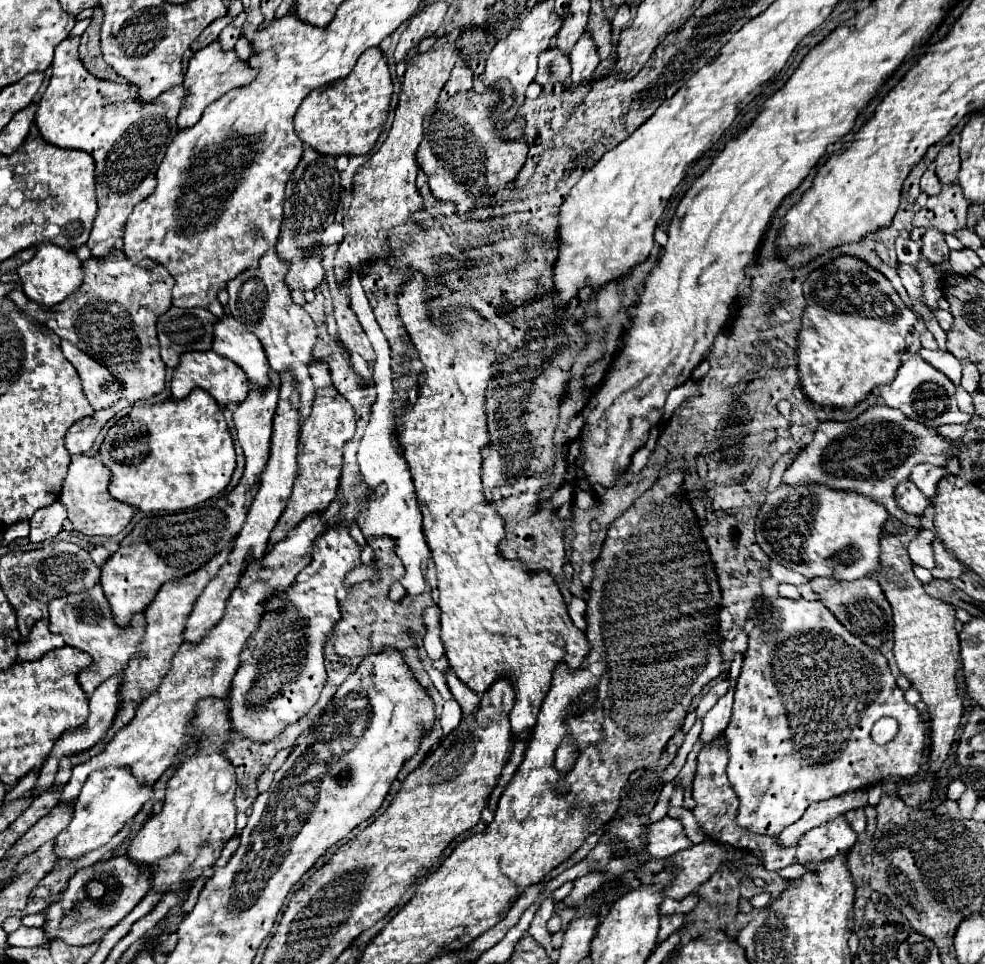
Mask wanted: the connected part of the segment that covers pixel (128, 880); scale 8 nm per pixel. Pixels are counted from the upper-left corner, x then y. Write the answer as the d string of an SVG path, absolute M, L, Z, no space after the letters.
M117 856L113 860L99 860L87 868L77 870L77 874L69 880L65 892L59 894L59 900L51 904L45 912L47 922L45 944L49 946L53 940L63 940L69 946L89 946L99 942L113 926L117 926L149 892L149 872L141 870L127 856Z

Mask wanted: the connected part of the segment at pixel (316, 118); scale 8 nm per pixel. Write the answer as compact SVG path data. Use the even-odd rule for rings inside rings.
M369 48L361 54L357 66L345 80L335 82L329 88L313 90L313 94L305 98L295 116L297 136L301 138L301 142L311 146L319 154L329 156L367 154L375 146L379 134L385 128L391 94L393 80L389 74L389 66L383 58L383 52L379 48Z

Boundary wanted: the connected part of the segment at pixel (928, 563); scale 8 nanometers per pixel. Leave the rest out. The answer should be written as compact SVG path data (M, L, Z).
M923 530L919 532L911 544L907 546L909 550L909 558L915 566L923 566L927 570L931 570L935 566L935 560L933 560L933 548L931 548L931 540L933 540L933 532L931 530Z

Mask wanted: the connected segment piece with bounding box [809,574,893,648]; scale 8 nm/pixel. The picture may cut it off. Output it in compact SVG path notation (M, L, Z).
M873 574L853 580L853 582L837 582L831 578L813 578L811 588L819 594L821 602L843 622L843 626L861 638L865 644L879 648L885 640L891 638L893 632L893 616L891 616L891 606L887 600L883 600L883 590L879 582L873 578Z

